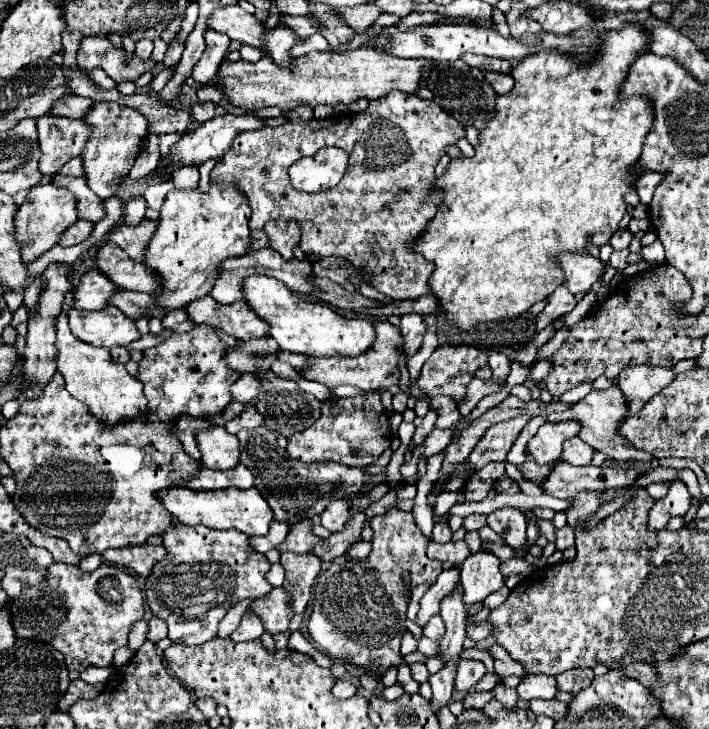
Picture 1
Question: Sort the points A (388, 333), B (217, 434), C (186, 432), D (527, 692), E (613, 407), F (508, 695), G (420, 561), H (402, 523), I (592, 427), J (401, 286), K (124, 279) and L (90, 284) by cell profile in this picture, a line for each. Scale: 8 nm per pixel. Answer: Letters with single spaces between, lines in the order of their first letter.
A
B
C
D
E I
F
G H
J
K
L

